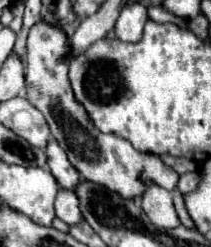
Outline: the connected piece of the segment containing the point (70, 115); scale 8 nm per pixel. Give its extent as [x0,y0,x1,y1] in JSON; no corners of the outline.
[28,21,178,199]

